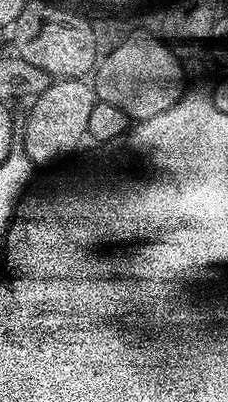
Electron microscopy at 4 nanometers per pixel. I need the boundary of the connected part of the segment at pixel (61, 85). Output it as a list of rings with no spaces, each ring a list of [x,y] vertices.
[[[86,79],[82,80],[55,80],[36,100],[30,101],[27,112],[27,121],[23,124],[23,144],[21,150],[31,159],[32,165],[51,164],[62,156],[67,156],[82,140],[88,139],[89,113],[93,111],[96,102],[94,87]]]

